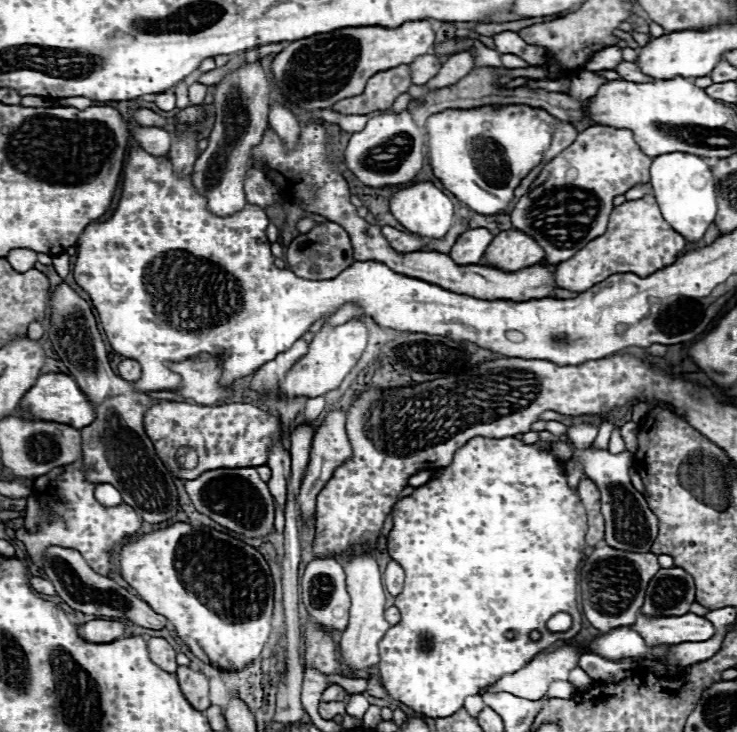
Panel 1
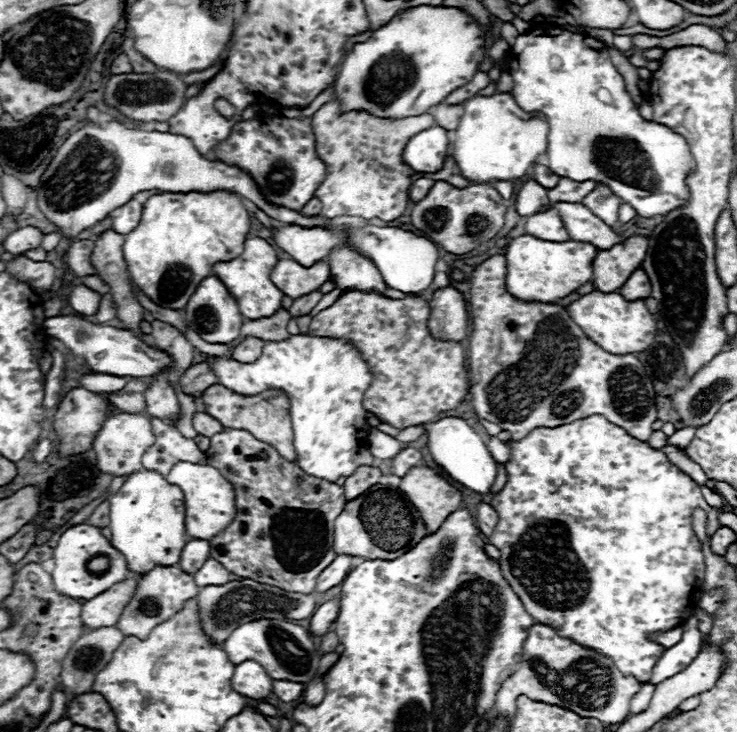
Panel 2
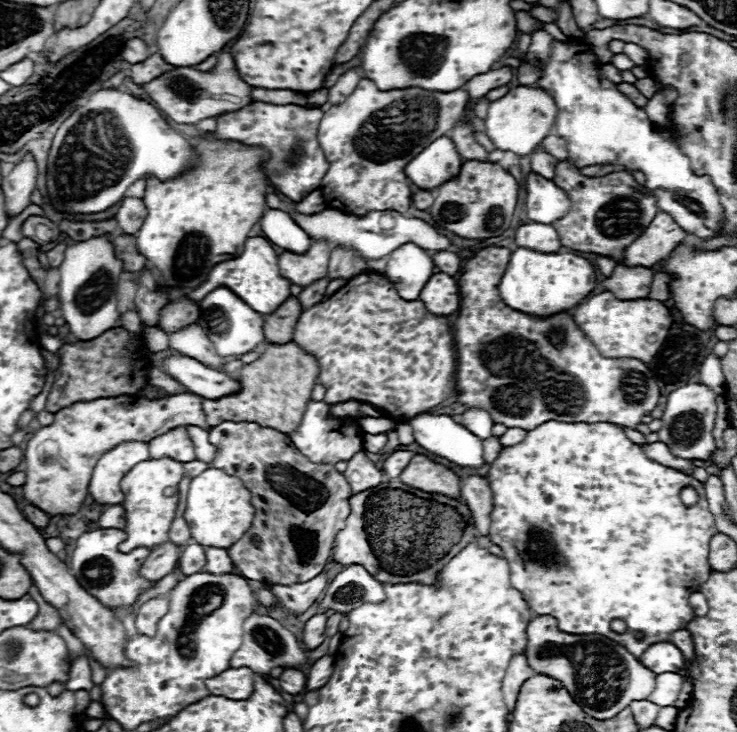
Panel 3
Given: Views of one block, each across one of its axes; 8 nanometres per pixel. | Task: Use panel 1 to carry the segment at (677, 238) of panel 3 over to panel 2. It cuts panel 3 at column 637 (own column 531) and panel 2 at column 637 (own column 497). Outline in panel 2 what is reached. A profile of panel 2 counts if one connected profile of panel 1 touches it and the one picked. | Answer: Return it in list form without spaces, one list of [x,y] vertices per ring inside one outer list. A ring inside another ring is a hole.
[[[630,236],[628,240],[612,246],[610,250],[598,250],[592,264],[592,286],[598,292],[616,292],[632,270],[638,270],[648,250],[646,236]]]

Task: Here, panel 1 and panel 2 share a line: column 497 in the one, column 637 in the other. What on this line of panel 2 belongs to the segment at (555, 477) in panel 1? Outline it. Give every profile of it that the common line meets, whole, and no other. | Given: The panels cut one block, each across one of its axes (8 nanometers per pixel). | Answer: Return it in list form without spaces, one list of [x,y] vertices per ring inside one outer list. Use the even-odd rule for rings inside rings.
[[[600,414],[588,416],[584,420],[576,420],[572,424],[556,426],[556,428],[536,428],[532,430],[532,434],[528,434],[520,442],[510,442],[510,460],[506,462],[506,472],[508,472],[508,482],[502,492],[494,494],[494,500],[492,500],[492,508],[498,512],[498,524],[496,524],[494,534],[490,536],[490,544],[500,548],[502,552],[502,556],[498,558],[498,564],[500,564],[504,578],[508,580],[508,584],[518,594],[524,608],[536,622],[548,624],[562,638],[568,638],[584,648],[590,648],[610,658],[624,676],[634,676],[638,682],[646,684],[652,676],[652,668],[664,654],[664,646],[650,640],[650,634],[672,630],[684,624],[686,618],[690,618],[696,612],[696,602],[700,600],[700,594],[702,594],[704,554],[702,554],[702,544],[692,530],[692,512],[696,508],[702,508],[706,512],[708,534],[714,534],[720,528],[716,520],[718,512],[706,504],[706,500],[702,498],[700,486],[688,474],[684,474],[678,466],[674,466],[662,450],[650,448],[648,442],[640,442],[638,438],[630,436],[624,428],[608,422]]]

